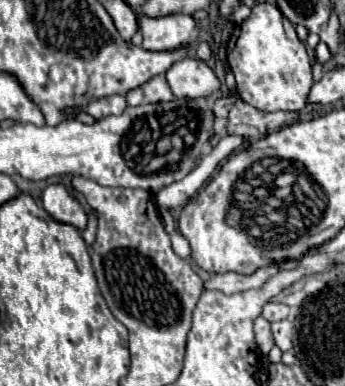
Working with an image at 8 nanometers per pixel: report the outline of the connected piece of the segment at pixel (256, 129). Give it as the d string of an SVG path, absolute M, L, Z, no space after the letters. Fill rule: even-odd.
M236 101L236 105L230 109L228 115L228 133L232 135L244 135L244 137L264 137L268 133L274 133L282 129L284 125L290 125L296 121L300 111L260 111L244 101Z

